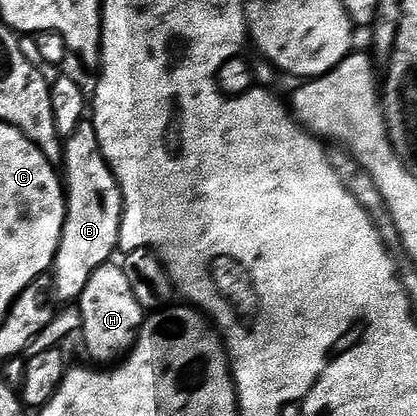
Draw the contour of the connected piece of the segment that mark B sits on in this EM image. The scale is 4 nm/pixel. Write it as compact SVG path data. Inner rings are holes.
M82 121L63 143L63 186L65 188L65 224L51 268L52 294L62 304L77 301L95 269L118 254L121 214L125 202L117 179L103 157L99 137L92 122Z

